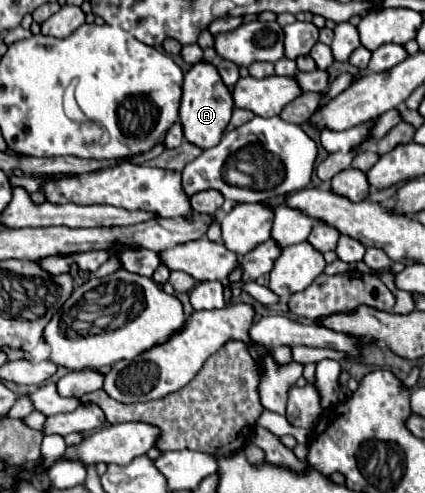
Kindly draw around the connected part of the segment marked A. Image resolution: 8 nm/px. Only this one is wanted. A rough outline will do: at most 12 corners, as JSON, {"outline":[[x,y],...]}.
{"outline":[[206,62],[184,74],[180,124],[202,150],[216,146],[234,100]]}

